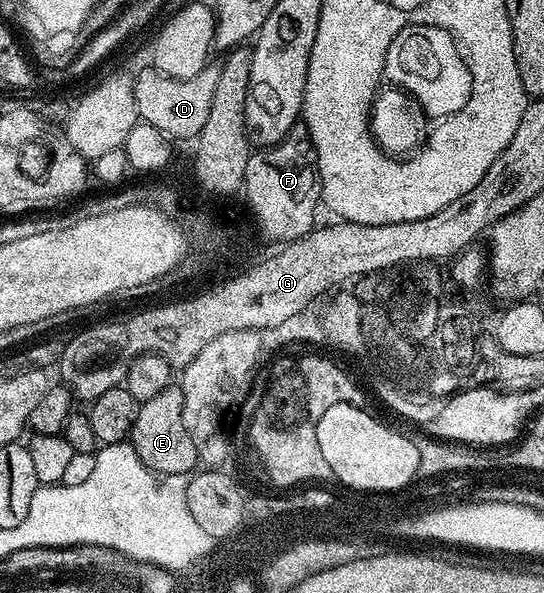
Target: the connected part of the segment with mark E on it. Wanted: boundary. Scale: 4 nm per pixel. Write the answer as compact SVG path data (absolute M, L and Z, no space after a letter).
M171 384L159 391L155 399L147 399L138 404L133 420L131 443L135 447L137 457L156 473L192 474L198 468L197 444L191 439L183 419L183 391L180 384Z

